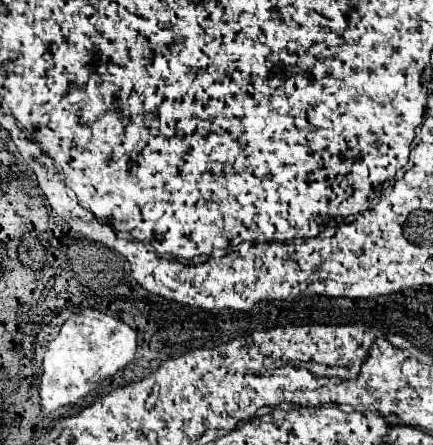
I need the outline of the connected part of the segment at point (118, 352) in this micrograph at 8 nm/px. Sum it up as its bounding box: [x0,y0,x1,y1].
[41,308,137,412]

